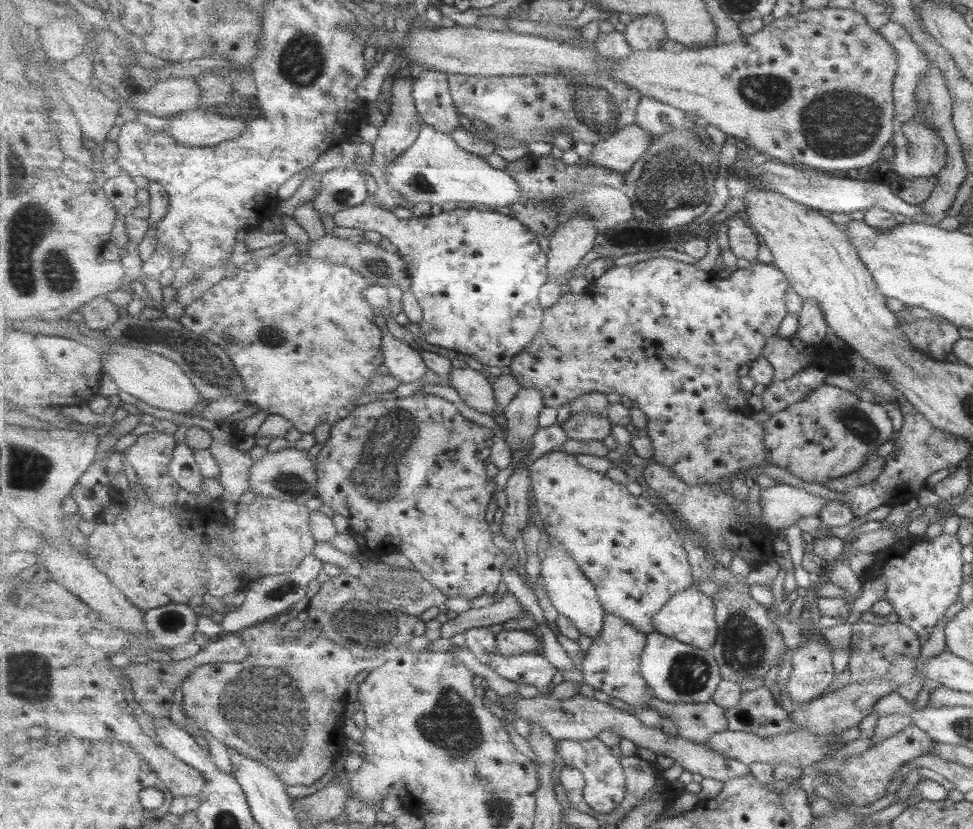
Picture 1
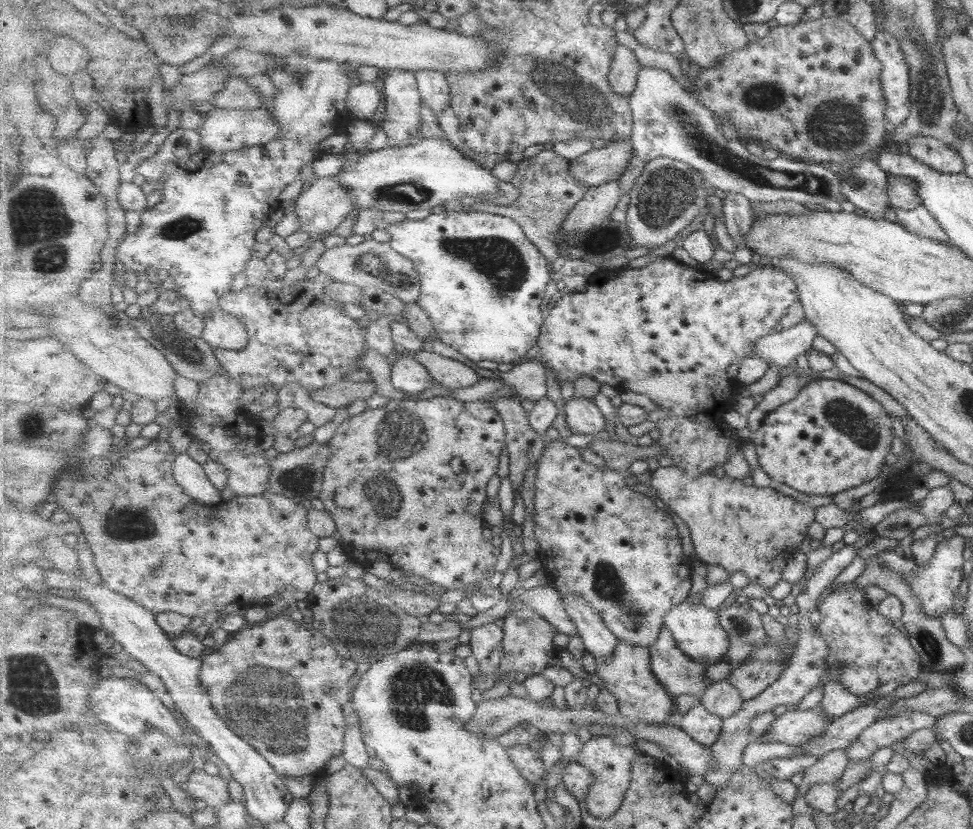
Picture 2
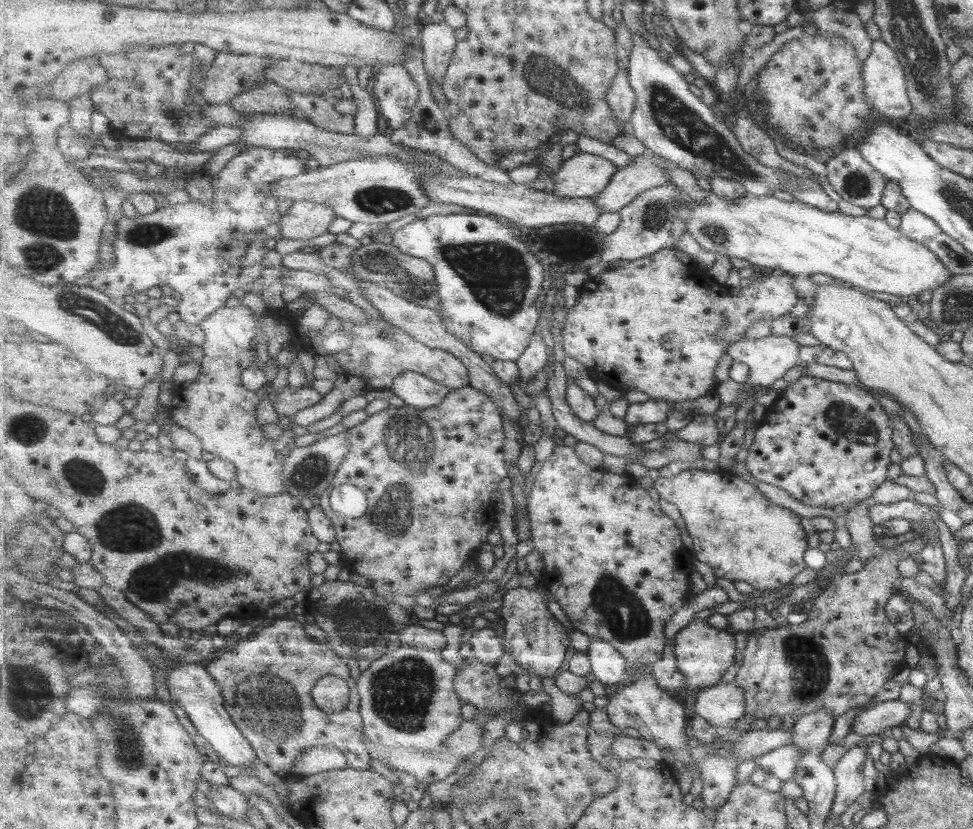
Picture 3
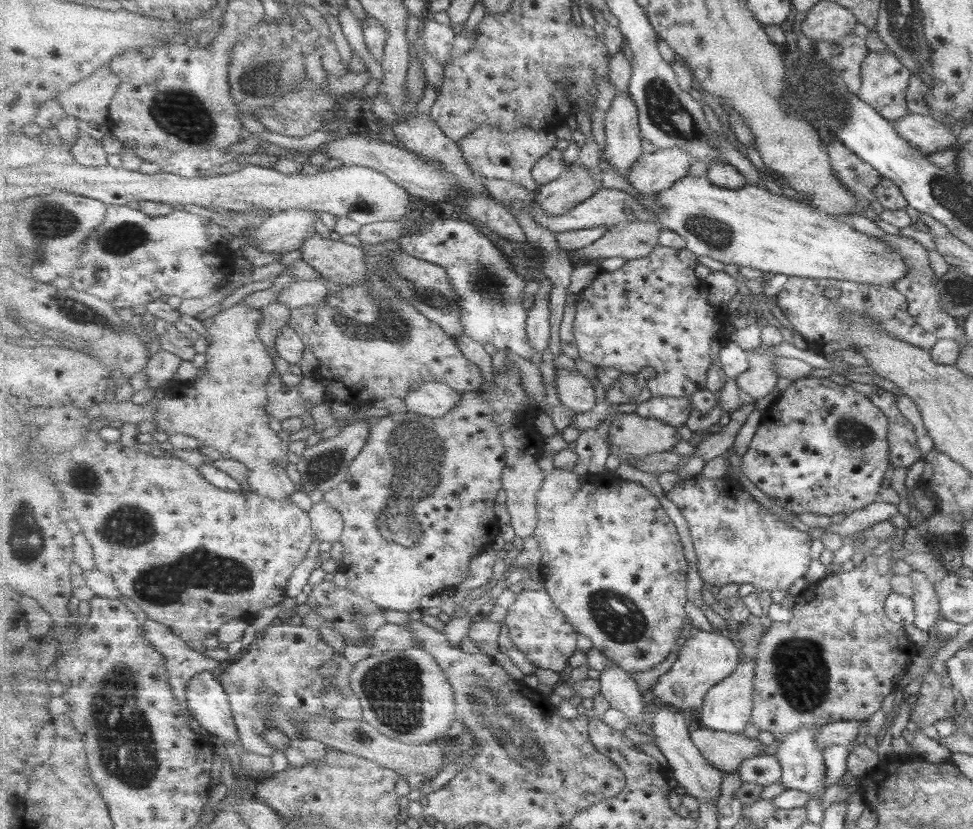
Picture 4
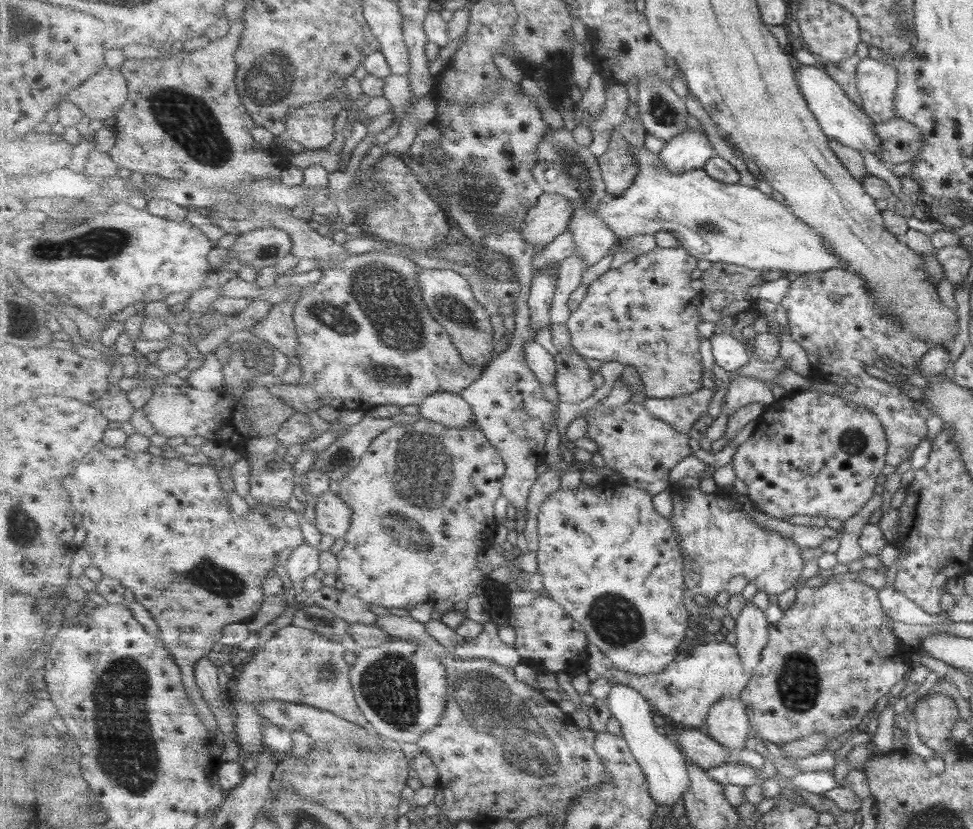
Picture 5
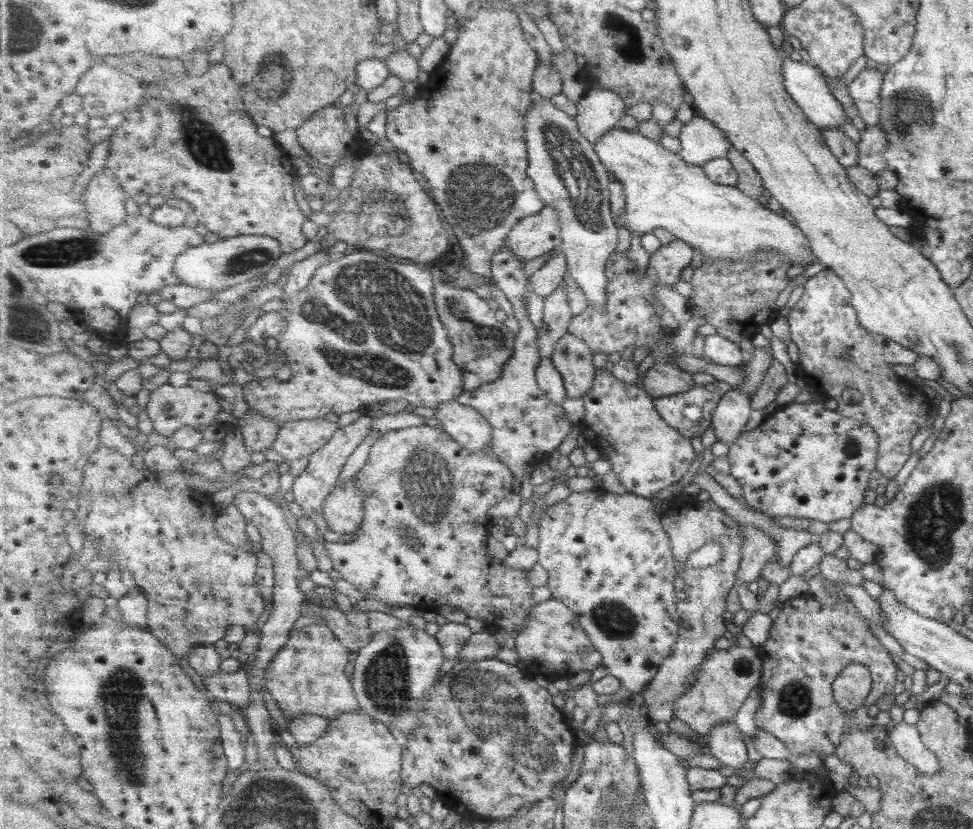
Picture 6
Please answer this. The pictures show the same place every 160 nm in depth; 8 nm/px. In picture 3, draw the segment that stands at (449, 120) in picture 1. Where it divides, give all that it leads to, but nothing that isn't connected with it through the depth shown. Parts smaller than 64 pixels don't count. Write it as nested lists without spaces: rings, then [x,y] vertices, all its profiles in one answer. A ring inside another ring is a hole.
[[[445,20],[440,23],[423,21],[421,36],[425,68],[431,82],[435,80],[441,85],[458,43],[455,29]]]

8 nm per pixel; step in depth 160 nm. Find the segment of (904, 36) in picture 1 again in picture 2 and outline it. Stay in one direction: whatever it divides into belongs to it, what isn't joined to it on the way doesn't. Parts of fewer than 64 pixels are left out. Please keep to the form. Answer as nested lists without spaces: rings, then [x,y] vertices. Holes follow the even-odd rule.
[[[879,29],[870,42],[873,57],[881,63],[879,84],[885,101],[884,118],[890,126],[899,126],[909,112],[909,81],[908,67],[903,57],[903,51],[899,48],[897,41],[888,33]]]

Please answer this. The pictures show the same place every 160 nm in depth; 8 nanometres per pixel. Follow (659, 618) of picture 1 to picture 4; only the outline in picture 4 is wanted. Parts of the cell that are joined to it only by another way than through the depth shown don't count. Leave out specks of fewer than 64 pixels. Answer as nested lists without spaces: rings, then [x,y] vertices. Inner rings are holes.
[[[696,629],[695,633],[685,641],[672,667],[651,686],[648,696],[656,699],[658,703],[668,704],[677,710],[700,711],[709,690],[722,680],[728,679],[739,666],[739,650],[731,638],[722,636],[720,632]]]

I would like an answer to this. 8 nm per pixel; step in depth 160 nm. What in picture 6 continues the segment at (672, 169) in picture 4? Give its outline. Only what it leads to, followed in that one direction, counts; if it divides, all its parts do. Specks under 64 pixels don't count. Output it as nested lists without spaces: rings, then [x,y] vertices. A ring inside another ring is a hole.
[[[697,115],[682,125],[679,138],[681,149],[678,152],[681,158],[689,164],[702,167],[706,162],[716,158],[725,158],[732,147],[732,142],[725,136],[725,133],[710,120]]]

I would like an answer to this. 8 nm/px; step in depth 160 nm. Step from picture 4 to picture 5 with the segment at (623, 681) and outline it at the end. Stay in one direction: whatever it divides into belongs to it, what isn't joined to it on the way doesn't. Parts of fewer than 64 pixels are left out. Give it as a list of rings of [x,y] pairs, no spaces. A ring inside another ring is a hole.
[[[612,683],[612,689],[607,700],[612,712],[622,726],[623,737],[628,741],[633,755],[640,762],[641,769],[645,770],[645,777],[649,782],[649,793],[657,805],[672,807],[683,799],[689,791],[688,765],[685,764],[685,756],[672,742],[667,729],[655,727],[652,704],[636,688],[627,684]]]

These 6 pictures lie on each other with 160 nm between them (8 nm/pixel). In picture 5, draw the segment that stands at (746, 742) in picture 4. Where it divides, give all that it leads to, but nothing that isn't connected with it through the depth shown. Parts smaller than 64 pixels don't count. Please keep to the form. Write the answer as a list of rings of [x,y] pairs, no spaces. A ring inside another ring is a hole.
[[[686,728],[671,735],[672,742],[683,749],[683,755],[695,765],[707,770],[733,762],[736,754],[731,749],[719,745],[715,738],[709,736],[704,729]]]

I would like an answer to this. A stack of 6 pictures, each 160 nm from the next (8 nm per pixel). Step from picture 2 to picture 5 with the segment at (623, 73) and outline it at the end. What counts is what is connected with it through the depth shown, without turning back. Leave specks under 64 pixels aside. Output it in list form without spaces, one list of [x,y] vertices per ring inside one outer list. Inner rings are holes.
[[[628,116],[611,132],[609,147],[598,159],[606,190],[610,194],[623,194],[639,174],[640,168],[634,152],[645,146],[646,133],[639,117]]]

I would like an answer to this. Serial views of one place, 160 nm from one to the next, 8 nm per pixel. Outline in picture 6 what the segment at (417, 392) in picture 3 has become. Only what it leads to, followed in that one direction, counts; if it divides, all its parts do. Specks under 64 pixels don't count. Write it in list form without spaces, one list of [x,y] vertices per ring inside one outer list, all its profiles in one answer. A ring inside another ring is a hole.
[[[456,399],[439,405],[434,417],[441,422],[444,431],[460,441],[469,452],[492,448],[492,424],[477,409]]]

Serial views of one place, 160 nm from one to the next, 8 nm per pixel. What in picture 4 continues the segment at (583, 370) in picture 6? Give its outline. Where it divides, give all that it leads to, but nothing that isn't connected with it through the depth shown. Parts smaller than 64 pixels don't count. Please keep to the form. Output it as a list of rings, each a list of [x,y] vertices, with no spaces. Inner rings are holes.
[[[560,368],[555,370],[556,391],[560,403],[575,414],[591,412],[595,409],[597,398],[589,379],[581,372]]]

